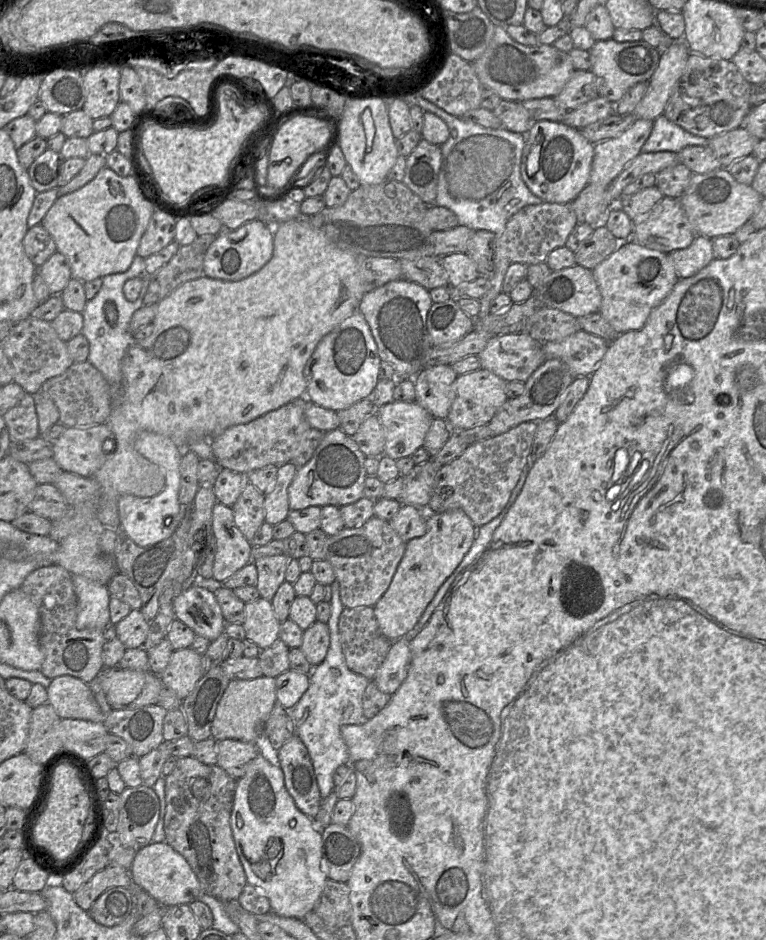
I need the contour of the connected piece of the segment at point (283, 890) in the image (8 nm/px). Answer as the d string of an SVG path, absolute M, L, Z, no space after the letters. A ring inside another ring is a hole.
M261 746L261 754L255 757L247 766L244 775L237 779L234 799L231 811L231 830L232 837L237 851L240 862L243 866L247 884L252 885L255 888L262 888L265 896L270 902L271 911L279 916L287 918L296 918L302 920L302 918L309 912L313 911L314 908L320 899L320 896L325 887L326 881L328 880L326 870L325 870L325 858L322 854L322 839L321 839L321 830L316 823L312 823L312 819L307 815L303 814L295 805L292 797L289 795L285 788L284 784L284 775L281 768L277 763L270 758L268 753L271 753L266 746Z

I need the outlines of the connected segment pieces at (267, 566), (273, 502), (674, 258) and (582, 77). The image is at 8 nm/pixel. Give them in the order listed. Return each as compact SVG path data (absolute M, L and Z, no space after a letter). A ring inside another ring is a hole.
M286 554L262 556L251 560L257 568L256 588L260 597L271 601L279 586L285 581L285 573L290 561Z
M288 462L278 466L278 474L271 488L264 494L265 522L276 525L285 519L290 512L288 487L290 486L298 466Z
M696 235L690 246L668 255L679 279L694 276L715 258L712 239L702 235Z
M575 70L554 99L570 111L597 97L599 95L595 75L591 71Z

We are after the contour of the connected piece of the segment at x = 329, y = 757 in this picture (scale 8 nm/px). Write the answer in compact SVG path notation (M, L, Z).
M337 580L331 584L332 598L331 614L328 620L330 644L325 659L315 666L310 674L308 689L301 696L296 705L288 711L289 718L293 721L294 734L298 736L308 750L321 798L326 798L334 789L333 774L341 765L348 765L348 749L341 736L341 727L344 725L363 724L367 719L363 714L362 697L370 679L352 672L345 660L339 639L339 618L344 609L340 599L340 585Z

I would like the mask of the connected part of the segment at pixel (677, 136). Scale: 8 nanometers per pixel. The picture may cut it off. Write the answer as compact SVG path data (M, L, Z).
M664 114L653 120L652 131L641 148L643 153L679 153L690 145L708 146L709 139L691 134L679 125L668 120Z

